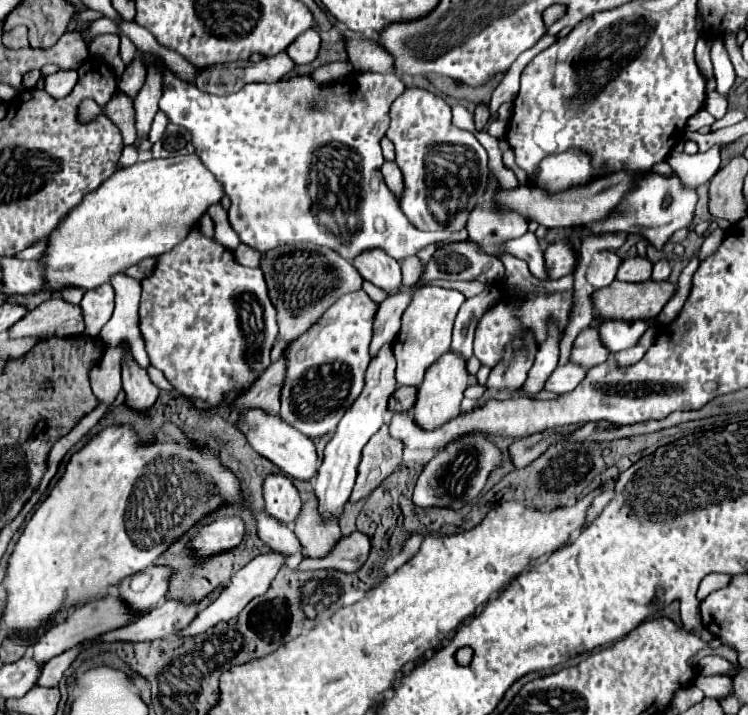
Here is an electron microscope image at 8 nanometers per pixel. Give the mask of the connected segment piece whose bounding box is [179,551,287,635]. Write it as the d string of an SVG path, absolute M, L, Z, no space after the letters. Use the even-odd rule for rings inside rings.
M269 551L269 553L263 553L263 555L255 557L255 559L249 561L243 569L239 569L239 571L229 579L229 583L227 583L225 589L219 593L219 597L217 597L207 609L203 609L187 629L183 629L183 631L179 631L179 633L181 633L181 635L199 635L199 633L207 631L209 627L213 627L213 623L229 621L229 619L237 617L239 611L241 611L251 599L263 595L263 593L269 589L271 581L275 579L275 575L281 571L281 567L283 567L285 563L287 563L287 557L281 555L281 553L277 553L277 551Z

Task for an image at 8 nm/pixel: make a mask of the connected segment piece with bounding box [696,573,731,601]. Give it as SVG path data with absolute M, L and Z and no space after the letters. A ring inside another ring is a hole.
M711 573L711 575L707 575L707 577L701 581L701 585L699 585L696 594L697 598L703 601L711 591L717 591L717 589L725 587L729 579L731 579L731 575L723 575L723 573Z

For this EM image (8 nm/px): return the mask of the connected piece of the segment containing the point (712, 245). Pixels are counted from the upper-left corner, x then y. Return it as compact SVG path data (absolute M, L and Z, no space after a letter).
M717 228L714 231L712 231L705 239L705 243L703 243L703 247L701 247L701 253L699 253L699 257L701 259L707 259L719 245L723 242L723 239L725 239L725 232Z

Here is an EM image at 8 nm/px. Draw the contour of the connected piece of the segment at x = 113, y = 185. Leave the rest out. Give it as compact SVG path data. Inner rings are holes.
M185 155L175 159L149 159L137 161L131 167L125 167L105 179L97 189L89 191L79 205L75 205L51 231L49 243L39 259L45 267L45 285L43 291L53 297L61 297L65 287L79 287L83 291L97 289L107 283L113 275L123 273L127 267L137 265L141 259L159 257L177 243L181 243L191 229L191 223L197 223L209 205L219 203L223 197L223 187L217 179L203 167L197 155Z

